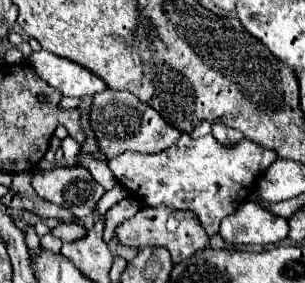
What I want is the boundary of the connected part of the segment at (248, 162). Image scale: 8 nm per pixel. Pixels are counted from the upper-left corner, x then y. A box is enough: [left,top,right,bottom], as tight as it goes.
[107,134,269,236]

